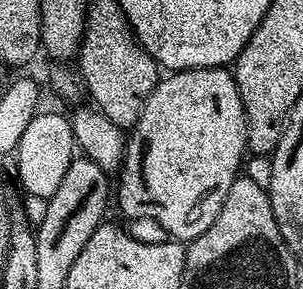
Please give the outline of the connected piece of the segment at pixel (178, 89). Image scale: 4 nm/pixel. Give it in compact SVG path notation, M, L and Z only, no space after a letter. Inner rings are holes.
M187 67L184 71L174 71L166 74L158 82L157 88L147 97L147 101L141 110L141 116L137 124L131 128L125 144L125 161L121 164L119 178L121 184L115 187L115 203L121 206L121 211L125 215L138 215L141 219L154 219L163 230L166 236L172 237L177 241L188 241L199 237L215 221L223 201L227 197L227 189L239 178L239 172L243 167L243 160L247 155L247 144L245 141L245 110L241 94L237 88L237 80L232 70L225 67Z

